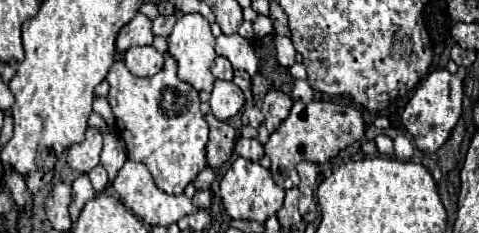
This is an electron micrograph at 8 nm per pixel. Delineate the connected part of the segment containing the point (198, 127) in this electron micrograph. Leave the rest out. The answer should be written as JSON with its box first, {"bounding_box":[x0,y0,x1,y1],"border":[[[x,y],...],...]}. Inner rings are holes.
{"bounding_box":[107,53,209,195],"border":[[[165,53],[165,67],[153,77],[147,77],[147,79],[125,77],[125,63],[115,61],[107,73],[107,81],[111,85],[107,99],[109,99],[109,105],[115,115],[117,133],[125,141],[129,159],[143,163],[151,171],[153,179],[161,191],[165,191],[169,195],[183,193],[183,189],[207,167],[205,145],[207,145],[209,127],[207,127],[205,117],[199,111],[201,101],[199,101],[197,91],[177,79],[177,63],[169,53]]]}

